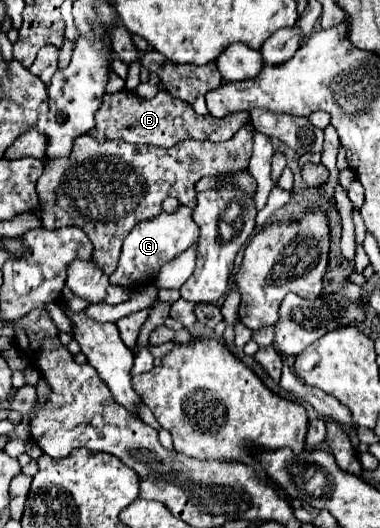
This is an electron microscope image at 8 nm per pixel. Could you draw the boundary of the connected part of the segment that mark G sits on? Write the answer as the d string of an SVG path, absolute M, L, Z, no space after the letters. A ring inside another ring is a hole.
M183 205L173 215L161 213L159 217L155 217L151 221L143 221L143 223L135 225L135 229L127 235L127 239L123 243L123 251L121 251L117 269L109 275L111 285L121 285L121 287L133 289L143 283L155 281L155 277L159 275L159 269L167 261L175 259L179 253L189 249L197 241L197 237L199 237L199 229L191 219L191 211L183 209Z

